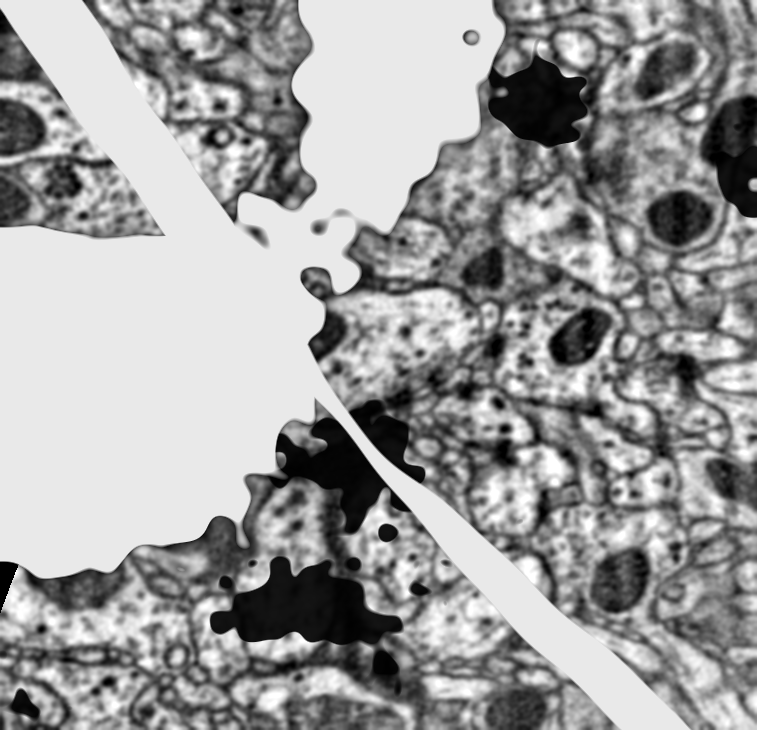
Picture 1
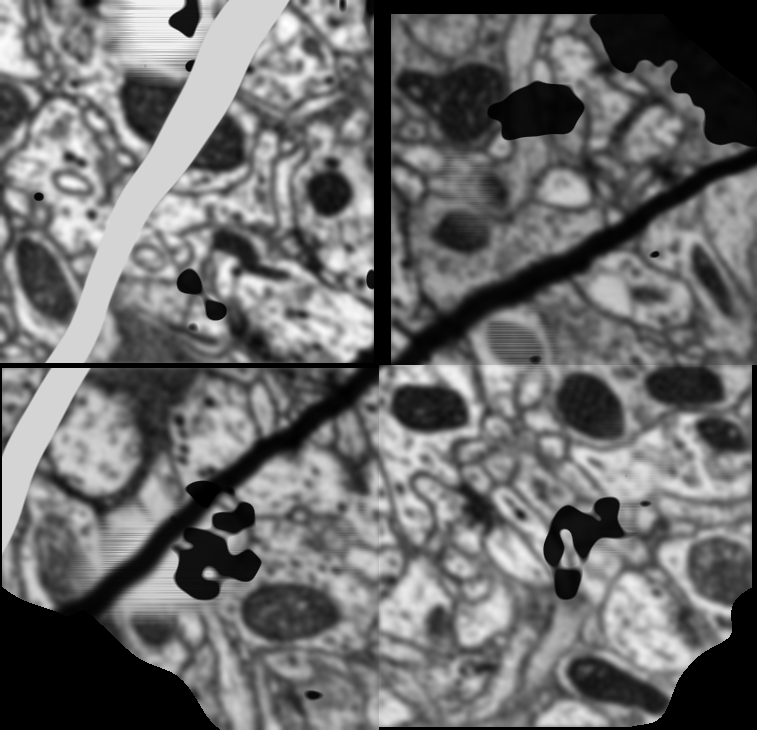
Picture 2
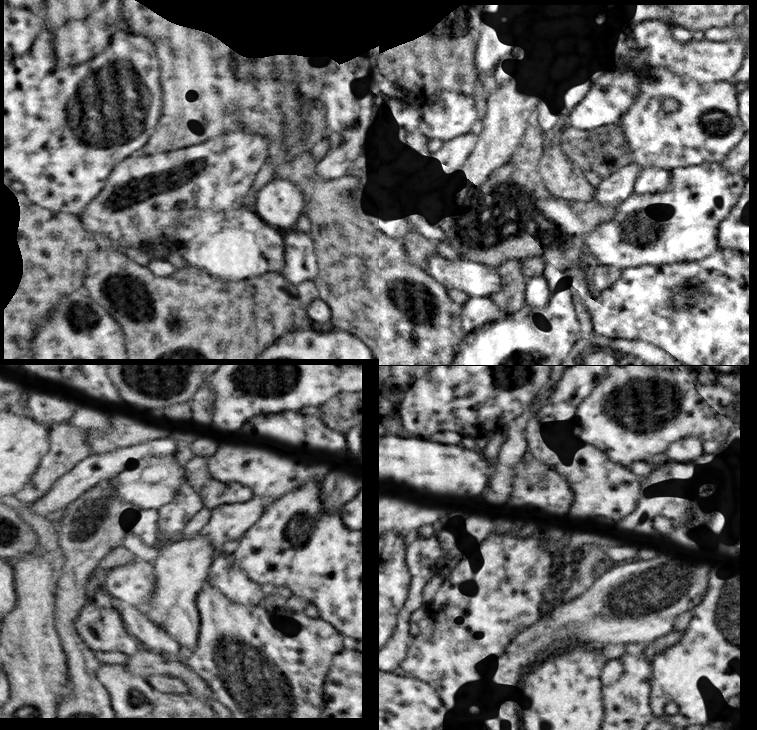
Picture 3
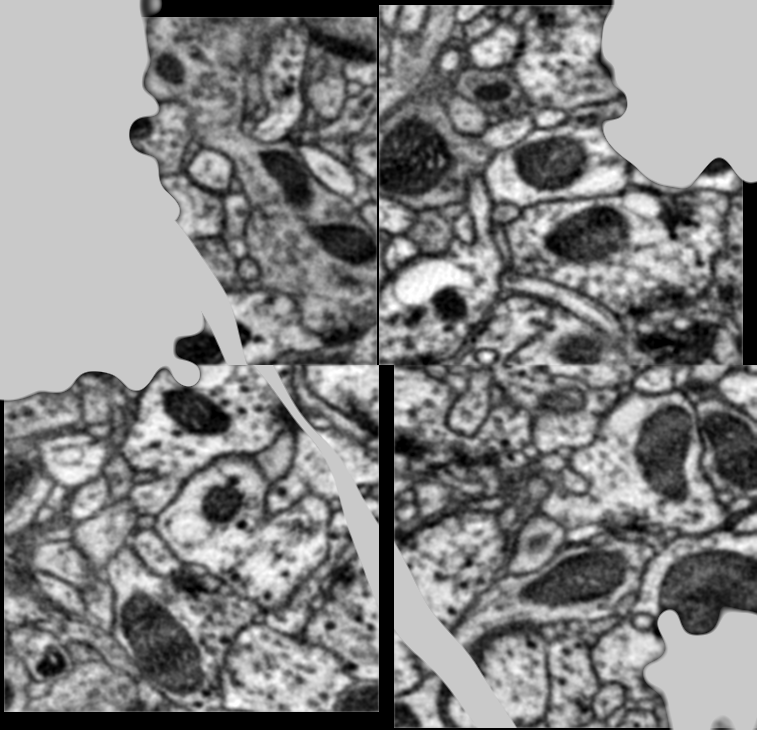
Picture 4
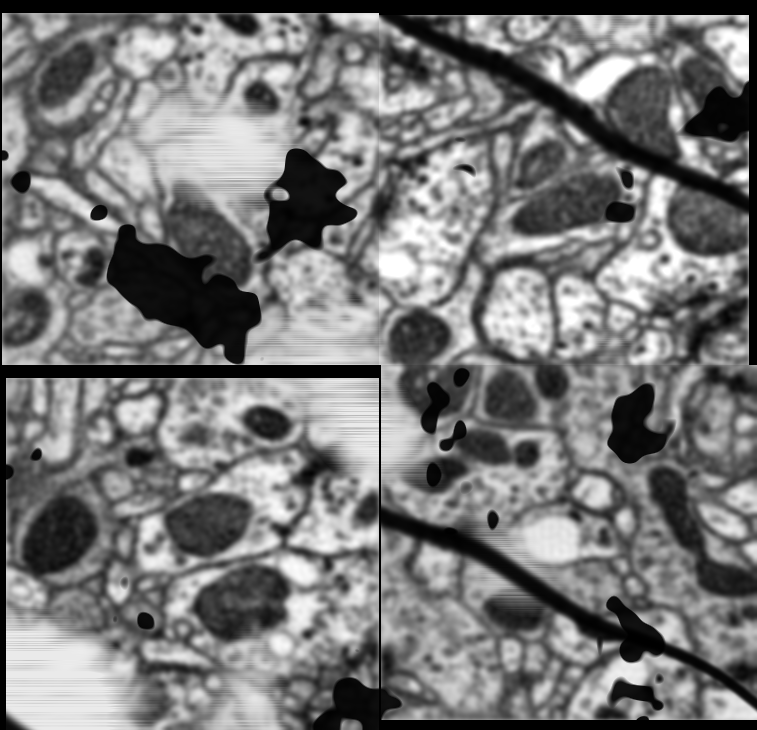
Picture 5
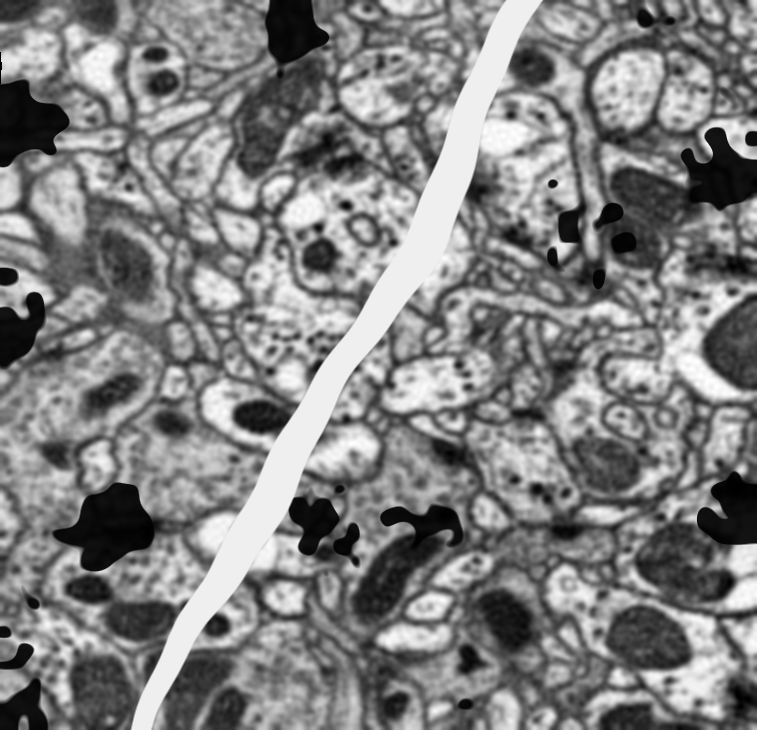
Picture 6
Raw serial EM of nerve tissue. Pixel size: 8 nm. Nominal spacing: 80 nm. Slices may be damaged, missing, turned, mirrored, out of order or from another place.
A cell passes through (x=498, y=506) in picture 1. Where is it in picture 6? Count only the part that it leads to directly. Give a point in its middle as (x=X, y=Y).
(x=316, y=219)

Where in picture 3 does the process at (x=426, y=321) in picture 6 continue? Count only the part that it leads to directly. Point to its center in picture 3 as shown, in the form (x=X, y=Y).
(x=340, y=485)

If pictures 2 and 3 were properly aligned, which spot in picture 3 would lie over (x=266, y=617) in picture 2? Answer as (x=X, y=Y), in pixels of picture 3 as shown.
(x=269, y=710)

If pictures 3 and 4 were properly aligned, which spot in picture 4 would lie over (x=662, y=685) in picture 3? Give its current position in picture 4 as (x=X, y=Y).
(x=606, y=663)

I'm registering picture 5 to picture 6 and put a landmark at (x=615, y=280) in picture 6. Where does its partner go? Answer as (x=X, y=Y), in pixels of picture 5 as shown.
(x=530, y=116)

